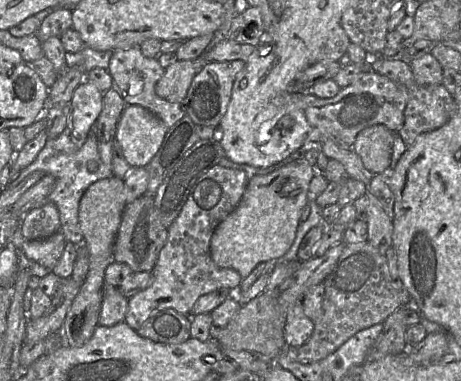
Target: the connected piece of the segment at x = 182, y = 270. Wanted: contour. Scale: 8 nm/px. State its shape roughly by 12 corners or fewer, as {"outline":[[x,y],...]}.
{"outline":[[219,165],[196,181],[151,271],[128,298],[136,331],[202,295],[239,289],[236,270],[211,257],[216,228],[249,177]]}

